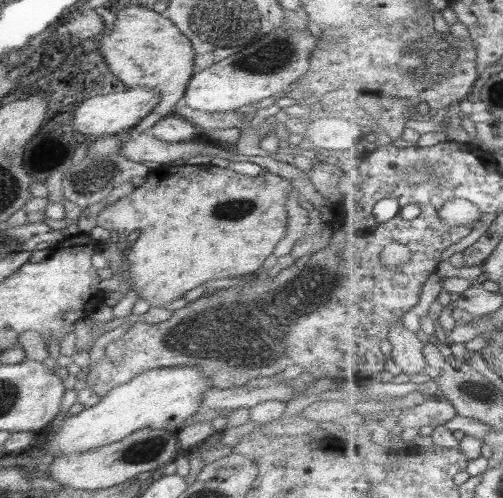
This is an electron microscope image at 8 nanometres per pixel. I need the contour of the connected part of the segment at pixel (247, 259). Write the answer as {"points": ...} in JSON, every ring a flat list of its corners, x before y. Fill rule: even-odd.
{"points":[[187,161,179,166,162,164,151,169,145,182,133,193,104,208,99,213,97,226,116,230,122,241,135,230,141,232,135,244,126,246,125,258,130,266,128,273,137,298,159,307,183,297,187,291,211,279,242,279,259,273,264,261,286,235,286,202,291,189,289,180,267,171,257,176,244,175,208,161]]}

